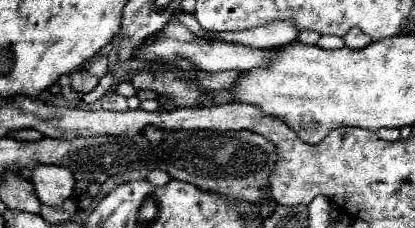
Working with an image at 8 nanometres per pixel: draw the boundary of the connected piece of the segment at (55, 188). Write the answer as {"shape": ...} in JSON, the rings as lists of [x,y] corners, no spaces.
{"shape":[[[39,164],[31,170],[31,182],[41,202],[49,206],[57,206],[59,202],[69,198],[75,190],[73,172],[63,166]]]}

